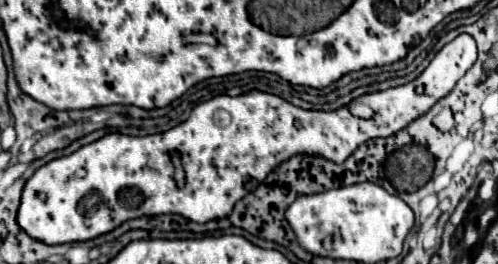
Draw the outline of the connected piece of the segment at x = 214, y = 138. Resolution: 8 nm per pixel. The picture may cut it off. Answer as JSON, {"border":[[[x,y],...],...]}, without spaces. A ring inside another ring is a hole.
{"border":[[[460,33],[408,85],[362,95],[361,101],[374,109],[374,117],[370,119],[354,117],[347,107],[336,111],[300,109],[282,97],[252,89],[238,97],[218,95],[196,105],[184,123],[166,133],[146,137],[108,133],[72,155],[36,169],[24,185],[16,221],[32,239],[58,245],[90,241],[140,215],[178,213],[196,223],[222,219],[248,193],[246,187],[252,181],[264,181],[288,157],[308,153],[342,163],[364,141],[396,135],[424,115],[438,99],[448,95],[474,61],[474,37]],[[218,109],[230,113],[226,127],[214,121]],[[174,157],[180,161],[182,181],[176,177]]]}

